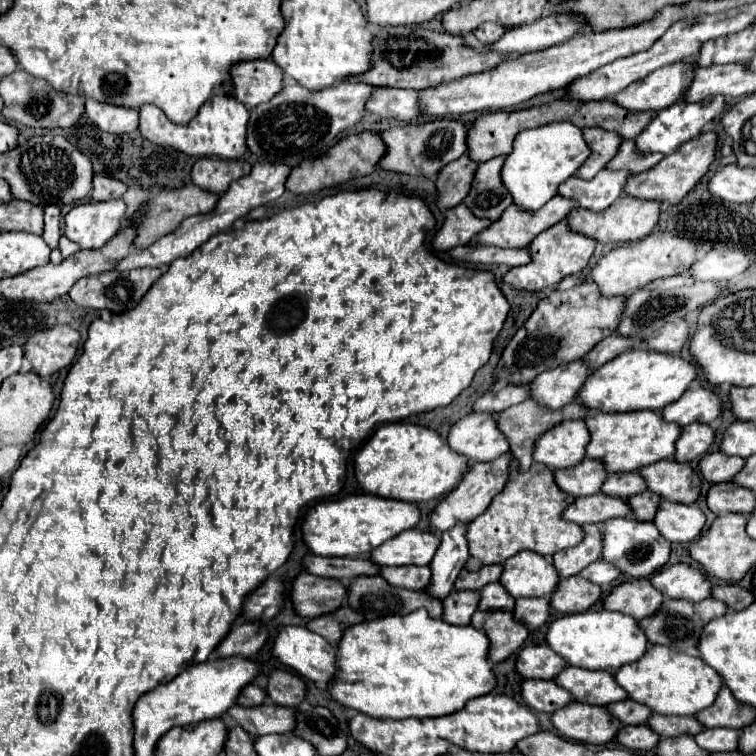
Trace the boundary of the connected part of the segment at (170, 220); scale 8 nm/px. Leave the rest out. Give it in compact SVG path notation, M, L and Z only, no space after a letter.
M195 184L191 186L183 186L177 190L163 190L161 194L153 196L151 200L147 200L147 216L143 220L137 222L137 238L135 238L135 248L147 248L149 244L157 242L159 238L171 234L173 230L179 228L179 224L189 218L189 216L197 216L197 214L207 214L215 208L219 196L213 192L207 192Z

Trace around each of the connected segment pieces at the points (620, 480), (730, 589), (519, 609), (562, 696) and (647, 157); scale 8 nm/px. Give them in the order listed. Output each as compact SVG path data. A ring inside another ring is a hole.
M637 472L631 474L609 474L605 484L601 486L601 492L607 496L617 496L617 498L629 498L629 494L639 494L647 486L643 478ZM615 490L639 490L639 492L615 492Z
M735 584L715 586L715 588L711 590L711 596L713 596L715 600L725 602L725 604L729 606L729 610L745 610L745 608L755 600L755 596L753 596L749 590L745 590L745 588L741 588L741 586L735 586Z
M517 598L513 618L527 630L537 630L549 618L549 602L545 606L545 598Z
M523 680L521 700L537 712L553 714L555 710L567 706L573 698L567 690L559 688L553 680Z
M623 140L617 156L607 164L607 168L611 170L629 170L633 174L637 172L645 172L649 168L653 168L659 160L663 160L663 154L639 154L635 140Z

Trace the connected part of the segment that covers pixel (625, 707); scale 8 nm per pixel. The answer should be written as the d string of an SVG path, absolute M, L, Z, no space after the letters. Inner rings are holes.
M621 700L605 706L613 718L617 718L621 724L645 724L651 710L647 706L641 706L633 700Z

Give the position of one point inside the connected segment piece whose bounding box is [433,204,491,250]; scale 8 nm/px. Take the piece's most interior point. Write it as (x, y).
(461, 224)

